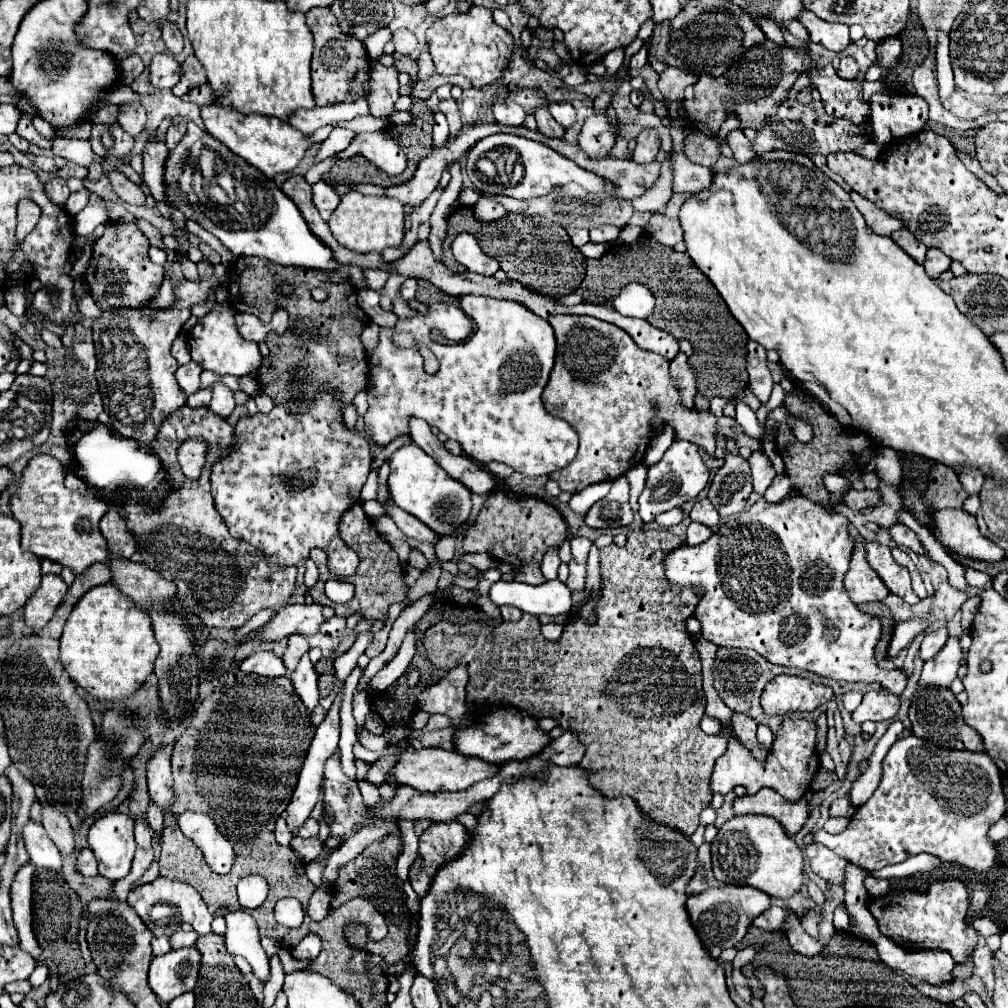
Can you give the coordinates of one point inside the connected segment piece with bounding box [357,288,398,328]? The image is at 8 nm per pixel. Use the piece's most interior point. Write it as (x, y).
(369, 300)

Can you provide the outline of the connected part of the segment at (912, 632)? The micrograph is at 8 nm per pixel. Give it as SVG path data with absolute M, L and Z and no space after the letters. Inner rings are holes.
M910 620L910 622L902 622L902 624L896 624L894 628L894 636L892 636L892 642L890 642L890 656L888 658L894 658L902 648L906 648L914 636L918 636L922 630L926 630L926 624L922 620Z

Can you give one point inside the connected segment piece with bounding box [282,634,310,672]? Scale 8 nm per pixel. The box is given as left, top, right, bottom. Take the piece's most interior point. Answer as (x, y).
(297, 644)

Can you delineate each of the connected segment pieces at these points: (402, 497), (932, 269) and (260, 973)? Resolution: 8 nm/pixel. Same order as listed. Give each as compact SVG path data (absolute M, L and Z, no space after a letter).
M414 442L398 448L390 456L390 476L388 490L396 506L416 516L438 536L448 536L462 524L470 520L472 512L472 492L452 476L448 476L420 446Z
M928 248L926 252L926 260L924 260L924 268L926 268L926 274L930 278L938 278L944 270L950 268L950 258L942 252L942 250L936 250L936 248Z
M226 912L226 948L230 954L240 954L252 966L254 976L266 984L270 978L268 956L260 944L258 924L248 912Z

